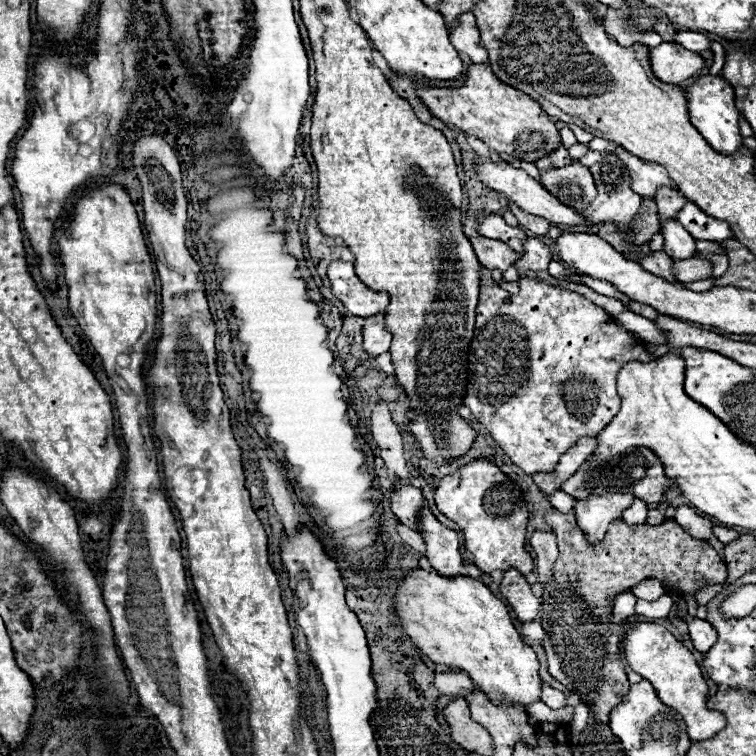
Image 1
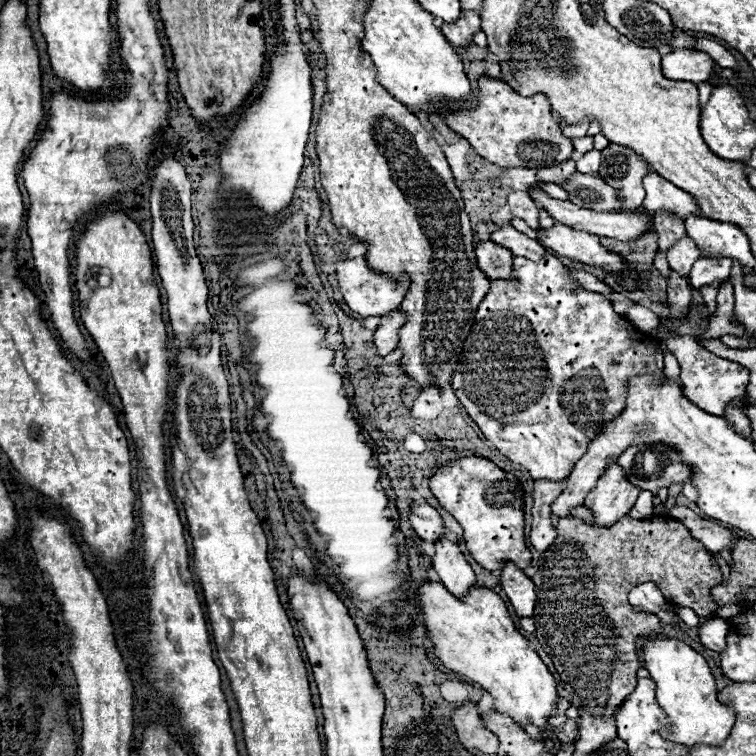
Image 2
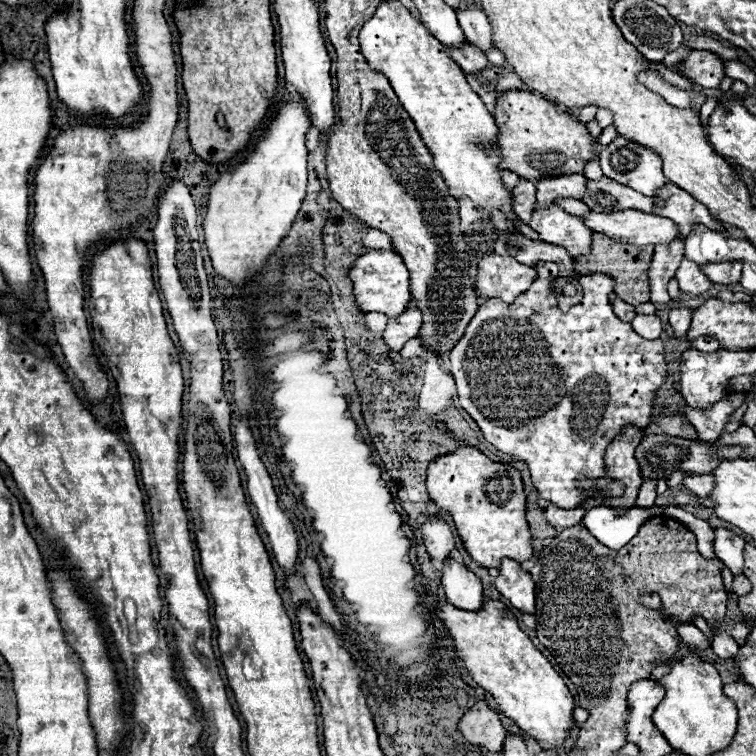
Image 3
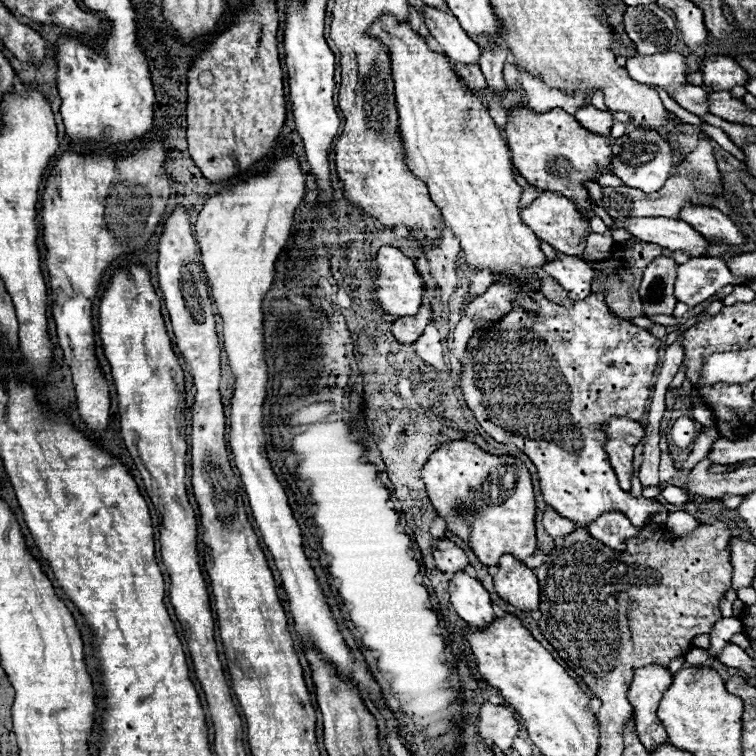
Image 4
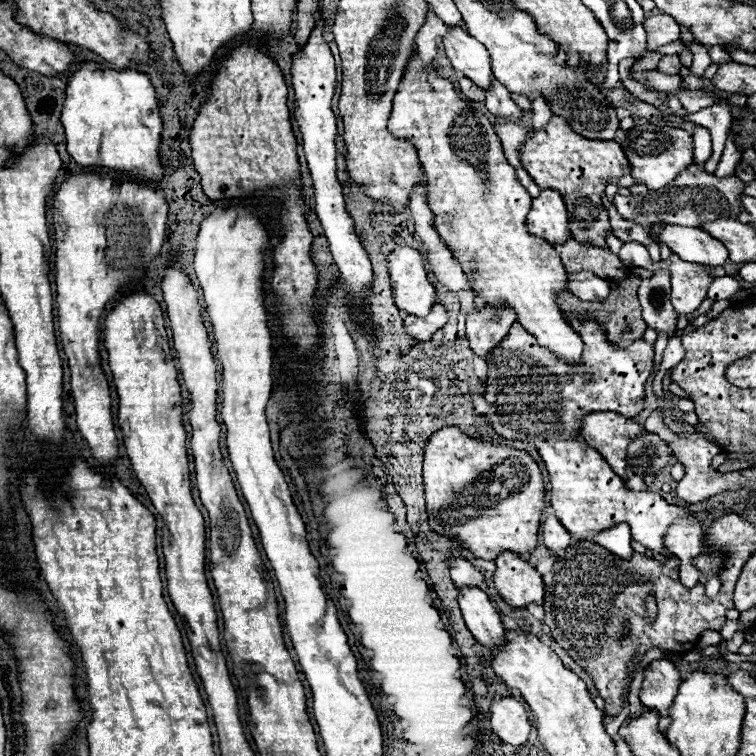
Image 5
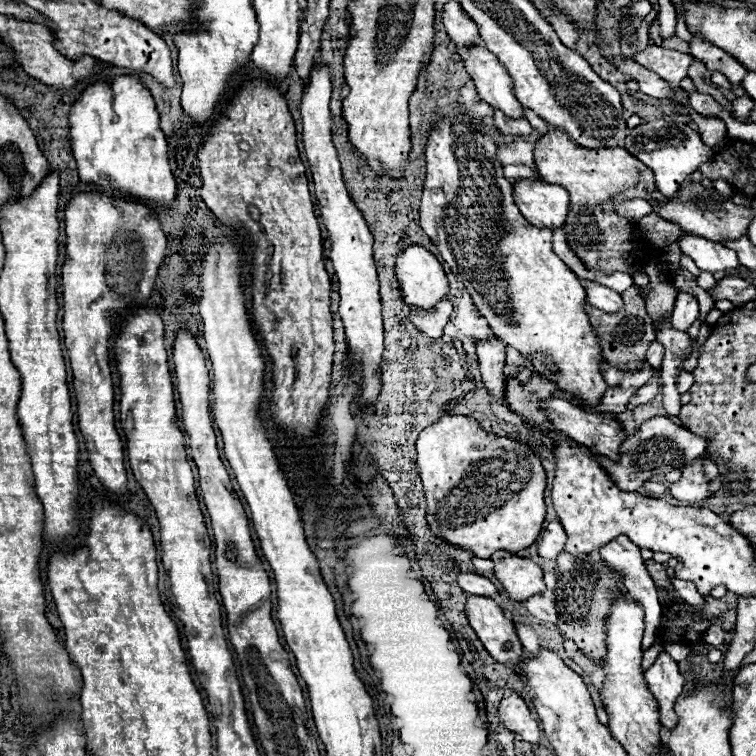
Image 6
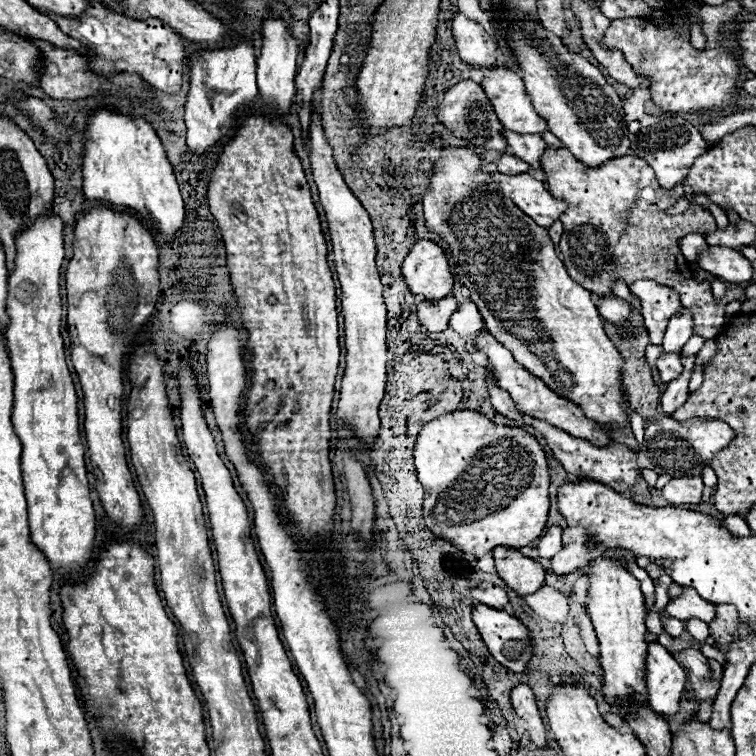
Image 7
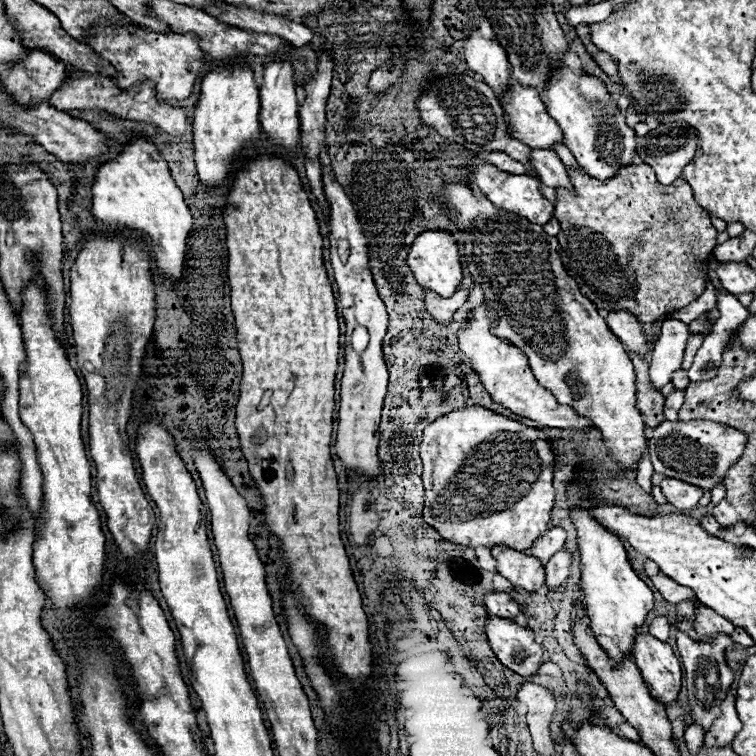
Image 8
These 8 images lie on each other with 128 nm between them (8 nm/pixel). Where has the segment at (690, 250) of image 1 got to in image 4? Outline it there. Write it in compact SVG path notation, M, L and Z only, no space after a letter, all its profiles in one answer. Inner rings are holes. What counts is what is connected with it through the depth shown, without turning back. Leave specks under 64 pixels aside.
M690 258L686 264L678 266L676 276L676 300L694 308L696 304L712 298L722 286L736 284L738 278L726 268L722 258Z

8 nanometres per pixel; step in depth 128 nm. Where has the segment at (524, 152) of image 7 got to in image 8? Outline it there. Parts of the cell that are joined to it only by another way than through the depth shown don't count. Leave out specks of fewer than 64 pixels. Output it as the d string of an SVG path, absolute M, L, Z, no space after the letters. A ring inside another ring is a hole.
M532 150L530 156L532 156L530 162L536 168L536 172L540 176L540 182L544 186L564 188L564 190L574 188L570 184L570 178L568 178L568 172L566 172L564 164L560 162L560 158L554 150Z

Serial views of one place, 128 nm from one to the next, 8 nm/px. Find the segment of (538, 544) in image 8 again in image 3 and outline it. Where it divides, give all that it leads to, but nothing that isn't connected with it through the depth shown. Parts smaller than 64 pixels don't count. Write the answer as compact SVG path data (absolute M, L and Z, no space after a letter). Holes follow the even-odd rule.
M548 506L546 508L546 522L550 526L554 526L556 530L570 528L570 526L582 522L582 516L586 514L588 508L590 506L580 506L580 508L574 508L574 510L562 510L558 506Z

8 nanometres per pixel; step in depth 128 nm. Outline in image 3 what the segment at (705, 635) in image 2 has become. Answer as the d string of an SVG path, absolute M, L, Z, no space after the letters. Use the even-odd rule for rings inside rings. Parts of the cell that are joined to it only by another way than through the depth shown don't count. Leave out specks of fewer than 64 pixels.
M714 632L714 638L712 638L712 650L718 658L722 660L730 660L734 654L738 654L740 646L734 642L734 638L730 638L728 634L724 632Z

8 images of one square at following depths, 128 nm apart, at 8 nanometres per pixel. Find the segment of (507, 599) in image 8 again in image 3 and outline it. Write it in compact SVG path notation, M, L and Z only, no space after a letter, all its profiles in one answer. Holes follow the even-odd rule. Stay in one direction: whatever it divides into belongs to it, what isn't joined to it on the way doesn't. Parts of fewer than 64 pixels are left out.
M434 518L422 524L422 538L424 538L424 546L428 554L432 556L432 560L442 564L452 558L452 552L456 550L454 534L442 518Z

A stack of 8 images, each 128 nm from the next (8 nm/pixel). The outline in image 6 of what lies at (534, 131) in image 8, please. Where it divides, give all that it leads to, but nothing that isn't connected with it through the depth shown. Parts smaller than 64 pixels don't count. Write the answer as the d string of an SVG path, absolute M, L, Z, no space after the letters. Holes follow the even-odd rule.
M474 46L460 50L460 56L482 100L512 120L524 118L524 108L514 96L512 78L492 52L488 52L484 46Z

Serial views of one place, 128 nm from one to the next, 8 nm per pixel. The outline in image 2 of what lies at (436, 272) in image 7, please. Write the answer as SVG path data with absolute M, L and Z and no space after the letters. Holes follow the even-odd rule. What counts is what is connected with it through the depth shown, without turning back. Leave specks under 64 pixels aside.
M358 256L358 258L352 258L352 260L344 260L336 266L336 274L338 274L338 286L342 290L342 296L344 296L344 302L358 314L362 314L364 318L366 316L386 316L388 312L394 312L394 310L400 310L400 304L404 300L404 294L410 286L408 282L408 276L404 274L402 278L394 280L394 278L388 278L386 274L380 274L380 272L374 272L366 258L364 256Z

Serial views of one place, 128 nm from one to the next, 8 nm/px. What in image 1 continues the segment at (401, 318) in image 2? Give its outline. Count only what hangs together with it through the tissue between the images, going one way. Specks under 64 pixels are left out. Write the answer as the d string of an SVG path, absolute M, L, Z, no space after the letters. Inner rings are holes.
M378 314L378 316L366 318L366 324L362 328L362 336L364 336L364 350L370 356L380 356L380 354L388 352L390 342L392 342L392 334L386 330L386 316Z

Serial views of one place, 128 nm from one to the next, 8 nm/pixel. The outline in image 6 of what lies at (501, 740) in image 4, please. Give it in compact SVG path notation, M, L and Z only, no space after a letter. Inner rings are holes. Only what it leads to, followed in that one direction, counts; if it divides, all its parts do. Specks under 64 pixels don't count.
M510 694L500 704L500 718L504 720L506 728L518 732L526 742L536 744L540 740L540 728L534 720L528 704L520 698L520 694Z

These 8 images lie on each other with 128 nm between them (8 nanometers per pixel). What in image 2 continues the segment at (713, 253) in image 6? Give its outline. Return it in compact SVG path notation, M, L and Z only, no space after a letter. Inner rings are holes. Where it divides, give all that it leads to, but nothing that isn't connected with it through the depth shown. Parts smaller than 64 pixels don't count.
M530 188L528 192L530 192L532 200L540 208L546 208L550 212L550 216L554 220L558 220L560 224L566 224L566 226L572 226L572 228L580 228L580 230L596 234L596 236L608 236L608 238L614 238L614 240L620 240L620 242L632 242L632 240L638 240L640 236L644 236L654 224L652 216L646 216L646 214L640 214L640 212L594 212L594 210L578 208L572 202L554 200L540 188Z

